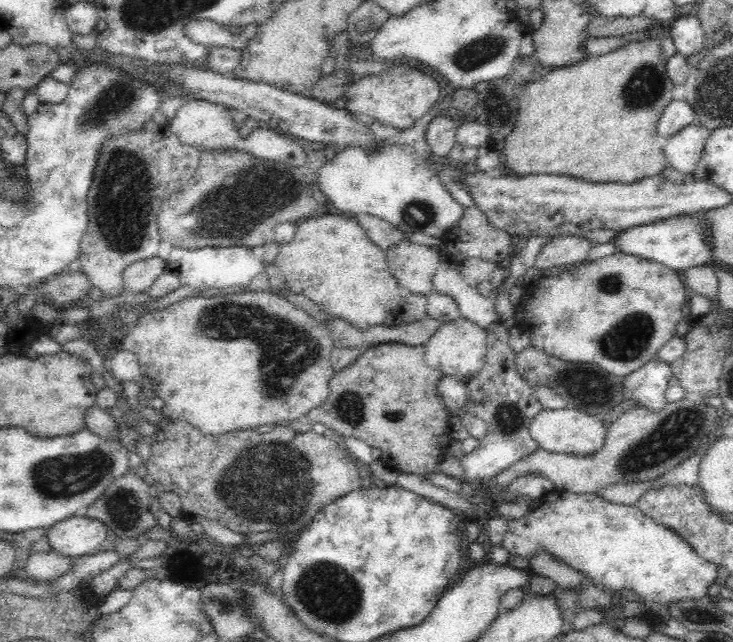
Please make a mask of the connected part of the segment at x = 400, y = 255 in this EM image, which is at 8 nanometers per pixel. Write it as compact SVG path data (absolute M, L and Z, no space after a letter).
M402 240L386 252L387 263L404 293L427 296L433 290L432 277L440 268L438 249Z

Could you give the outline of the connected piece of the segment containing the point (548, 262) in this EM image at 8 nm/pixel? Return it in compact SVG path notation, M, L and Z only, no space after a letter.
M576 235L552 237L535 258L535 268L546 270L555 266L576 266L587 260L592 250L588 238Z

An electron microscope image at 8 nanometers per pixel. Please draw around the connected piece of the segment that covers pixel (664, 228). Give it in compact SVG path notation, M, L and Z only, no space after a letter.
M684 214L617 232L612 242L615 245L615 253L632 254L638 258L652 260L682 274L694 266L711 264L712 248L706 230L706 224L701 220L700 214Z

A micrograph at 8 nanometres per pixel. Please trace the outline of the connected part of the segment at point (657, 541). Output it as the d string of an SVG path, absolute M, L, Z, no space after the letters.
M554 490L553 492L547 493L539 500L539 504L532 508L524 518L508 521L508 532L506 532L504 538L502 538L501 547L508 552L509 556L521 556L522 558L527 558L529 561L531 558L537 556L540 550L543 550L553 559L580 572L584 578L590 579L596 587L600 587L600 589L604 589L604 591L617 594L621 593L624 589L631 590L638 595L638 602L644 603L646 606L649 606L649 608L652 608L652 604L669 605L670 603L684 599L700 600L702 598L707 598L708 586L716 582L716 565L713 562L704 560L699 554L696 554L692 546L682 537L678 536L676 532L672 531L672 529L654 522L654 520L642 513L638 507L610 502L598 494L576 494L566 490Z

